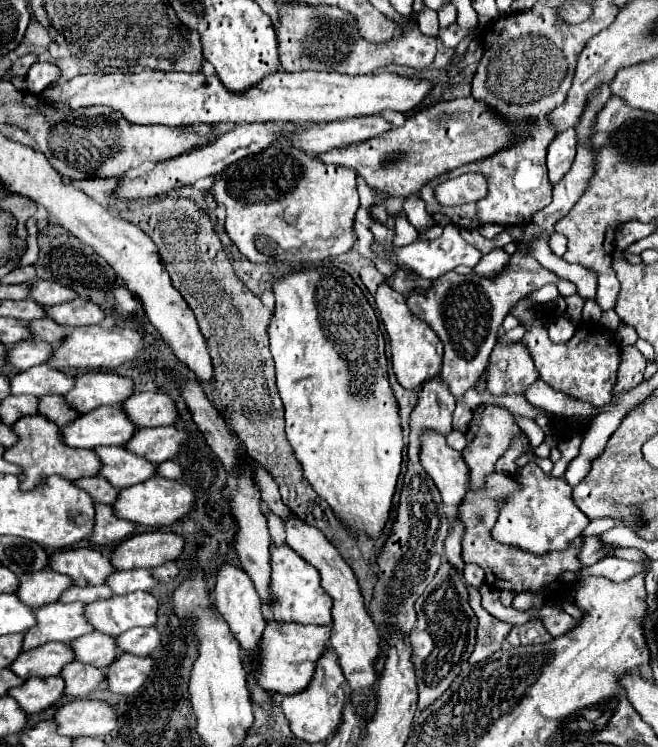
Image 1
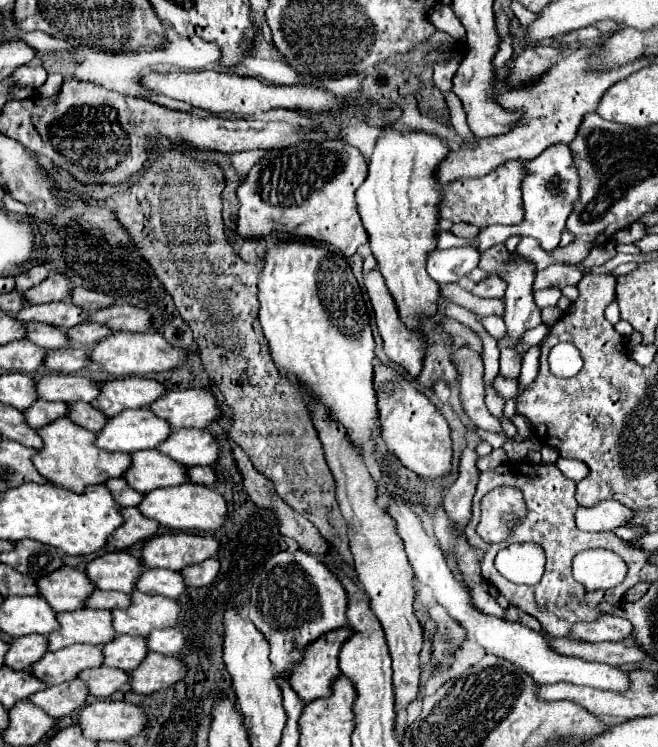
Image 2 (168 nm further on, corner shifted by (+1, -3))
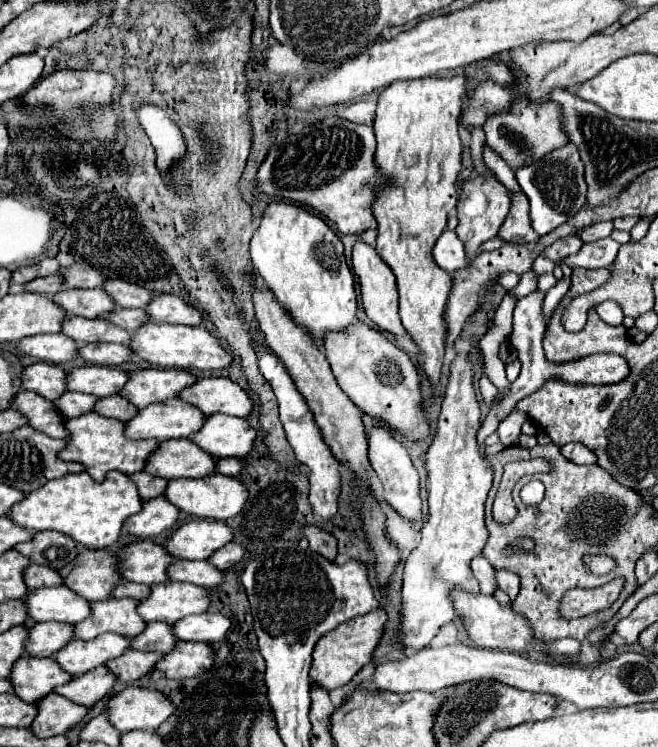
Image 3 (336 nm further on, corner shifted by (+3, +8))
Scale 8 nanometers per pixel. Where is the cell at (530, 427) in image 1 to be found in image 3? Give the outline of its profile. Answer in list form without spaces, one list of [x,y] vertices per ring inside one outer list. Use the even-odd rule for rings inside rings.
[[[504,341],[502,345],[500,345],[500,349],[498,349],[498,357],[500,357],[500,361],[504,363],[504,365],[508,365],[508,363],[512,363],[514,359],[516,359],[516,353],[514,353],[514,347],[508,343],[508,341]]]

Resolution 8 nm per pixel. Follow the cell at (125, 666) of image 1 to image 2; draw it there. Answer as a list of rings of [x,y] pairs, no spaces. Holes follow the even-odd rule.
[[[148,652],[144,664],[140,664],[140,668],[132,670],[130,676],[132,676],[132,690],[134,692],[152,694],[152,692],[170,688],[176,682],[184,680],[186,666],[174,656]]]

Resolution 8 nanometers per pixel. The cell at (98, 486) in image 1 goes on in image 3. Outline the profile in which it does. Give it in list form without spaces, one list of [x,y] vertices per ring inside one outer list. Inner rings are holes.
[[[134,473],[130,475],[130,479],[134,481],[138,493],[142,499],[154,499],[158,495],[162,495],[168,479],[162,479],[162,477],[154,477],[154,475],[148,475],[148,473]]]

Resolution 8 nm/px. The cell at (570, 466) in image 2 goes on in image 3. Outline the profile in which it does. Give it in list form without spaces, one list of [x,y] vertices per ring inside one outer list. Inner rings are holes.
[[[568,443],[568,445],[560,447],[560,453],[568,461],[574,461],[578,465],[592,465],[592,463],[596,463],[596,455],[582,443]]]

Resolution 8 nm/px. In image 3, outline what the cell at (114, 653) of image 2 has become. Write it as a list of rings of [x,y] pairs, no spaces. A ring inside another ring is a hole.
[[[146,623],[146,629],[138,637],[130,639],[130,649],[138,651],[158,651],[168,653],[178,639],[172,635],[170,625],[166,623]]]

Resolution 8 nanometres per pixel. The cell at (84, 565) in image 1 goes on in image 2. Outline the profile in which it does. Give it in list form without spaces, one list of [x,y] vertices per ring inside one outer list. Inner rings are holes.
[[[106,552],[86,566],[90,580],[100,590],[118,590],[132,594],[142,574],[142,560],[130,552]]]

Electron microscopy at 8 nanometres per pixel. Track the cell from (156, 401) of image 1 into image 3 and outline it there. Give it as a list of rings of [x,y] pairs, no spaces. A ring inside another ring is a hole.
[[[204,377],[182,389],[178,399],[202,409],[202,413],[224,413],[246,417],[252,409],[250,397],[226,377]]]

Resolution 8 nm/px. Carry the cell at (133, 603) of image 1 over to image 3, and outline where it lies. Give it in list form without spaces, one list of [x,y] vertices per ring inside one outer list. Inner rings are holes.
[[[162,583],[162,585],[150,585],[150,595],[142,601],[138,601],[138,615],[144,621],[162,621],[172,625],[174,621],[192,615],[192,613],[204,613],[208,609],[208,591],[204,587],[192,585],[192,583]]]

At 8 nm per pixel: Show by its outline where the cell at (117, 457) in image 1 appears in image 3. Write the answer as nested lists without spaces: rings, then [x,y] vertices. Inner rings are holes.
[[[170,439],[162,441],[154,453],[146,459],[144,473],[176,479],[176,477],[206,477],[214,473],[216,459],[198,445],[190,445],[188,439]]]

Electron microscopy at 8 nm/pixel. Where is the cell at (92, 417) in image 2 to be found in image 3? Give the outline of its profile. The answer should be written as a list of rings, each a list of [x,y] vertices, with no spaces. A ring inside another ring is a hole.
[[[110,395],[110,397],[102,397],[98,399],[98,405],[94,405],[94,411],[110,417],[110,419],[118,419],[118,421],[128,421],[130,417],[136,415],[136,407],[132,403],[128,403],[124,397],[120,395]]]

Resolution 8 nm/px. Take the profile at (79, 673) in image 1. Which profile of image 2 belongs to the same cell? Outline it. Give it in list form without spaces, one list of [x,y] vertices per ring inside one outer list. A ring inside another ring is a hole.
[[[108,666],[84,670],[80,674],[80,678],[86,680],[92,696],[98,696],[98,698],[112,696],[118,688],[122,688],[130,680],[128,672],[124,672],[120,668],[108,668]]]

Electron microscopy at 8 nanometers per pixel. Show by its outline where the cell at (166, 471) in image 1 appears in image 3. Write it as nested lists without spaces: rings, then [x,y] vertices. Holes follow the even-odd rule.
[[[218,459],[216,471],[222,475],[238,475],[242,469],[242,459]]]

